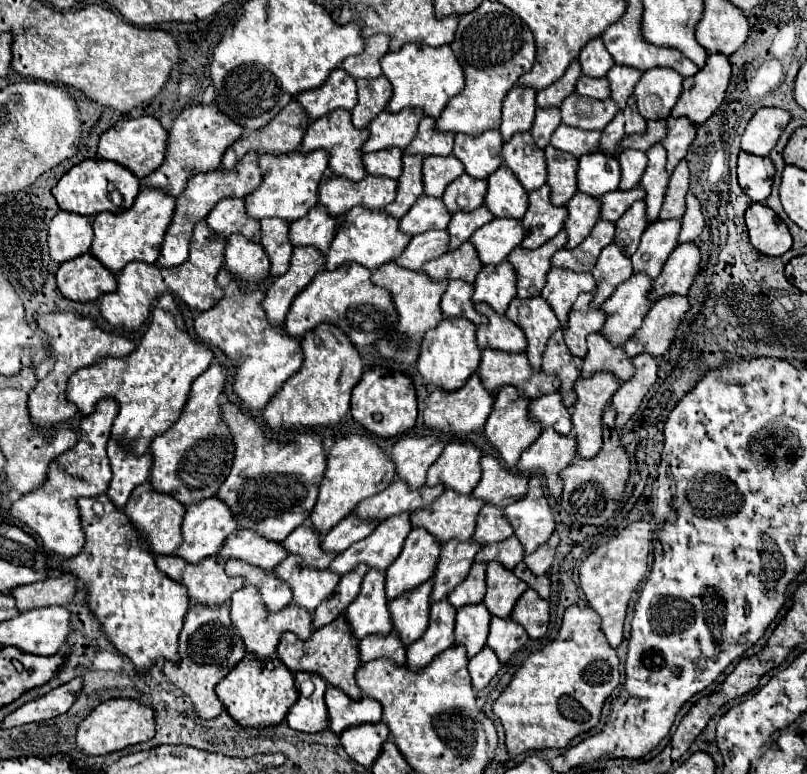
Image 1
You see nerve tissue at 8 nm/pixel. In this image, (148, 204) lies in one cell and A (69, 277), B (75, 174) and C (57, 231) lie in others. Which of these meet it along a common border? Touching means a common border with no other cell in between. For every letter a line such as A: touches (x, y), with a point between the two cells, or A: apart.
A: touches (101, 263)
B: touches (122, 211)
C: touches (92, 234)

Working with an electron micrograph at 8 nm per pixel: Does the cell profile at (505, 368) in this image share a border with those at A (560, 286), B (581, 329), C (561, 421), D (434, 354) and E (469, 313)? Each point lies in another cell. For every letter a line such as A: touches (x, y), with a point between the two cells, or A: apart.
A: apart
B: apart
C: touches (542, 395)
D: touches (479, 361)
E: apart

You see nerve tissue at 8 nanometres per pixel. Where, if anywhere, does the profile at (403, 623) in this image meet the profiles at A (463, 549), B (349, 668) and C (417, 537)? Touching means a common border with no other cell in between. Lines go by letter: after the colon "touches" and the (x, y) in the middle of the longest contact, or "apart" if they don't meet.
A: touches (430, 591)
B: apart
C: touches (410, 591)

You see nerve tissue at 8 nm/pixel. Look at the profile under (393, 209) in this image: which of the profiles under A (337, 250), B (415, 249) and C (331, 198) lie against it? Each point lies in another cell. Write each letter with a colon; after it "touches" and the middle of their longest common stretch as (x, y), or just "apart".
A: touches (390, 215)
B: apart
C: touches (394, 197)

